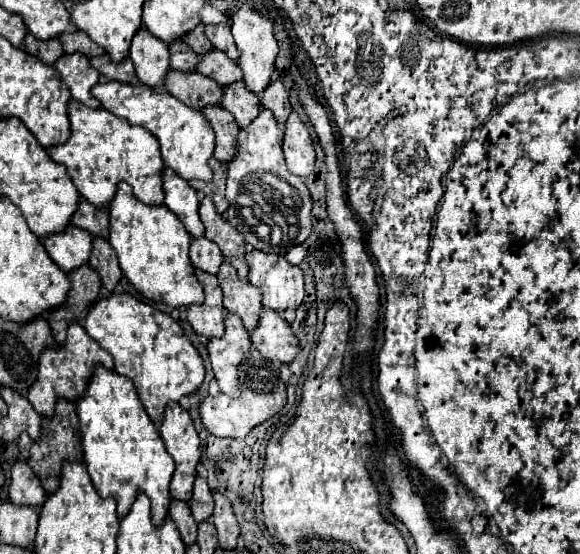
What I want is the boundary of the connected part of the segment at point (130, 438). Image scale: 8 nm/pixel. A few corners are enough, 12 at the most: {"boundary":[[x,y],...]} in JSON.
{"boundary":[[97,366],[75,406],[87,472],[119,518],[161,526],[175,464],[133,382]]}

